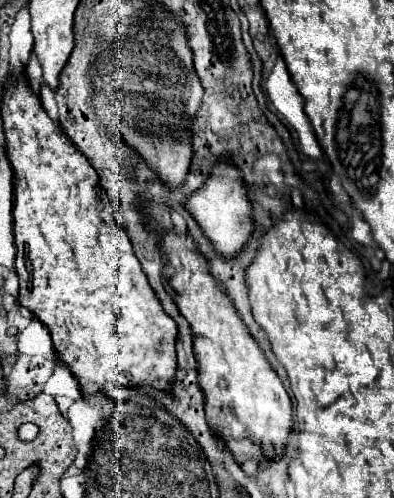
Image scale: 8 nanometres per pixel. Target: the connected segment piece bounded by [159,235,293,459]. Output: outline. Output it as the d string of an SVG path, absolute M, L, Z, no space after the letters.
M167 235L167 239L163 239L159 249L167 259L167 267L163 267L163 279L169 285L167 291L175 295L175 303L181 315L189 321L193 331L193 349L199 365L199 385L205 393L207 421L215 425L215 429L221 433L225 441L235 441L235 443L227 443L231 451L233 447L237 449L237 443L241 445L241 441L253 441L261 445L265 459L279 459L283 455L283 447L287 443L287 435L293 425L291 399L283 387L281 377L267 361L259 341L251 335L249 327L239 317L239 311L231 301L231 297L227 295L223 283L211 275L209 261L203 259L203 255L197 255L195 241L187 239L187 235L183 235L183 239L179 239L179 235Z

